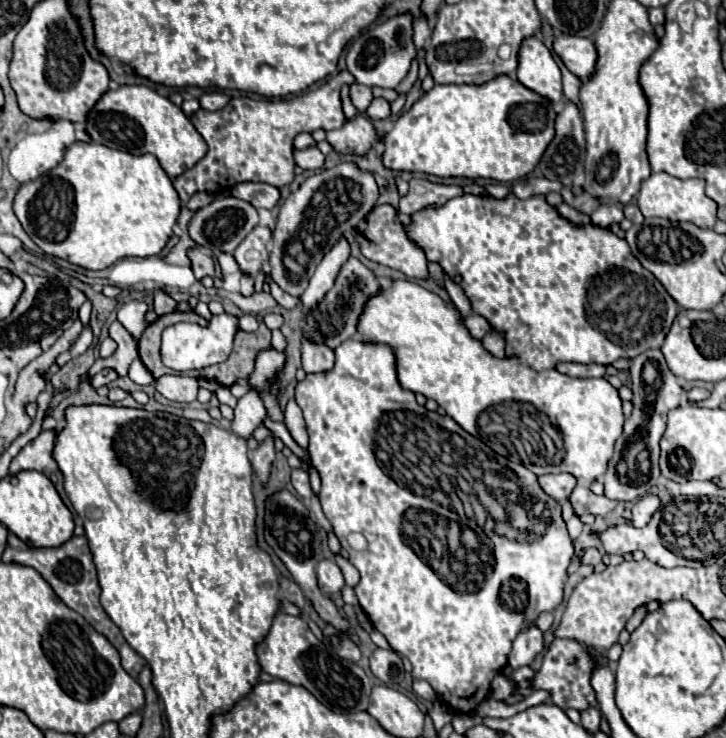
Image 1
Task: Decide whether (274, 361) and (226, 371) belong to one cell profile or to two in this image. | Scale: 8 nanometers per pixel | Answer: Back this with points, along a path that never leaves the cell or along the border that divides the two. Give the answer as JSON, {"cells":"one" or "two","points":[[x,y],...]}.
{"cells":"two","points":[[243,382],[244,379],[249,379],[255,371],[255,362],[259,352],[268,350],[271,347]]}

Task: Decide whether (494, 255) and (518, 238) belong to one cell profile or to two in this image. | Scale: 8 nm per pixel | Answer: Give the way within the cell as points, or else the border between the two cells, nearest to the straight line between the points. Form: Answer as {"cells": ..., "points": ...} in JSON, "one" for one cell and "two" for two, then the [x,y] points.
{"cells":"one","points":[[512,260]]}

